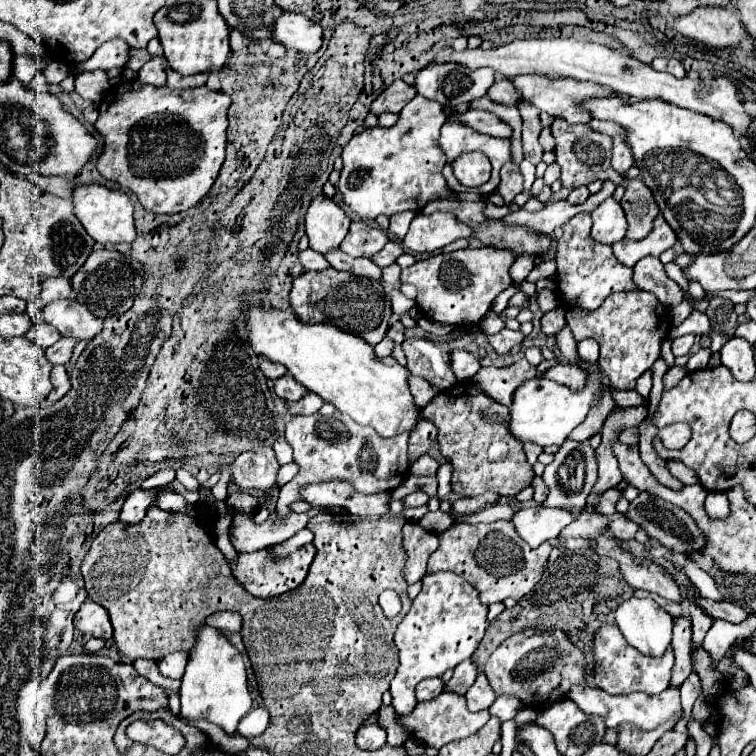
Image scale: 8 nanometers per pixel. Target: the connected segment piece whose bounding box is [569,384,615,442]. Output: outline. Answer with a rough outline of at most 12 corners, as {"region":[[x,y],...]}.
{"region":[[601,384],[599,402],[591,406],[583,424],[569,434],[585,442],[601,432],[615,408],[609,388]]}

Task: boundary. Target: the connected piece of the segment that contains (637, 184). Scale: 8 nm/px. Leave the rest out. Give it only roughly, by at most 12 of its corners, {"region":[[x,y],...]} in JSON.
{"region":[[639,178],[629,180],[621,206],[627,238],[645,238],[659,208]]}

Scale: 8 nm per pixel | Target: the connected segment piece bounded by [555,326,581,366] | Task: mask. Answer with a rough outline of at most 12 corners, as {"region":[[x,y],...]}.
{"region":[[569,326],[555,334],[561,356],[567,364],[581,366],[577,340]]}

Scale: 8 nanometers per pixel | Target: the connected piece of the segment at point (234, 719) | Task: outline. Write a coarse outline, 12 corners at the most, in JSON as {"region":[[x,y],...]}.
{"region":[[203,626],[181,680],[181,718],[229,735],[251,710],[243,656]]}

